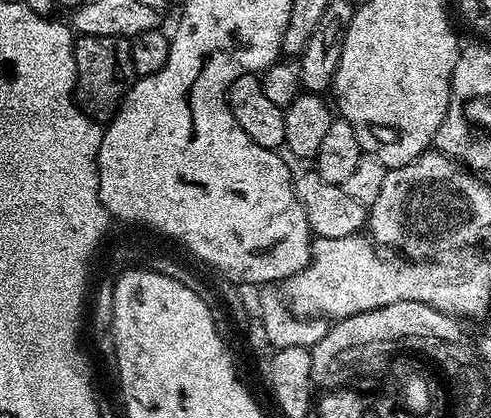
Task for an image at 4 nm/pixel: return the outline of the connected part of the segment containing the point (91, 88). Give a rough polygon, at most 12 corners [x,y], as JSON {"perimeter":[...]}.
{"perimeter":[[79,36],[75,98],[110,121],[137,79],[131,40]]}

